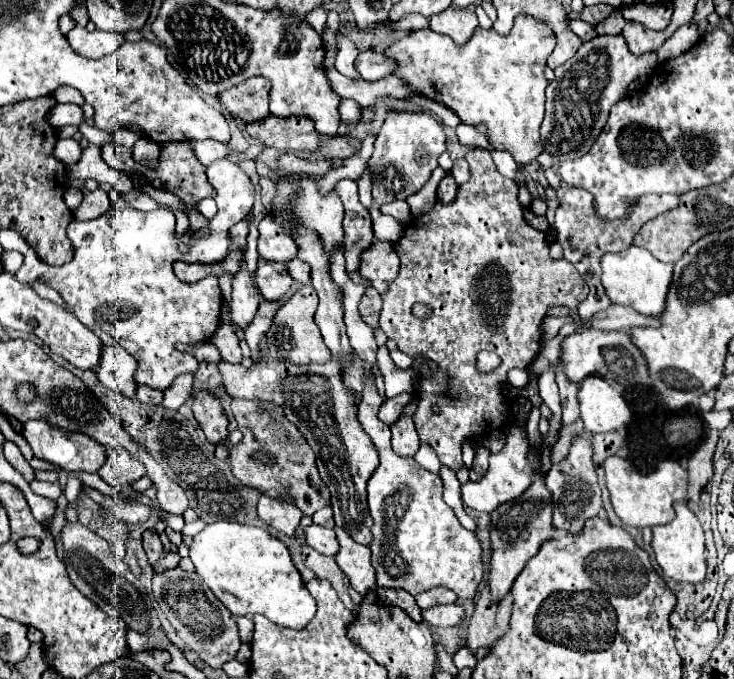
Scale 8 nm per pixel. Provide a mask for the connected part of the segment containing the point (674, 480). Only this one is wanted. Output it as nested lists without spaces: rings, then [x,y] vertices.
[[[611,456],[605,460],[605,484],[615,514],[623,524],[645,528],[659,526],[673,520],[673,502],[685,500],[687,494],[687,470],[675,460],[661,460],[653,472],[641,474],[629,460],[621,456]]]

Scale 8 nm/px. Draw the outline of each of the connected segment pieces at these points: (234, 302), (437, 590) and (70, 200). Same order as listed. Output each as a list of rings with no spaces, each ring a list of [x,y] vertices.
[[[241,268],[233,276],[233,294],[231,294],[231,324],[239,330],[245,330],[259,308],[259,290],[253,282],[253,276],[245,268]]]
[[[437,586],[419,594],[415,599],[417,603],[424,603],[424,609],[427,609],[436,604],[451,604],[457,600],[457,594],[449,588]]]
[[[69,188],[69,190],[65,192],[65,204],[67,204],[67,208],[69,208],[71,212],[81,204],[81,200],[83,200],[83,192],[81,192],[81,190]]]

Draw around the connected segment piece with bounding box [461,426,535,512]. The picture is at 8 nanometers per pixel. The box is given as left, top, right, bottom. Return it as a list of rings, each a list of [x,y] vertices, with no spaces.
[[[511,426],[507,430],[507,442],[505,442],[503,450],[489,456],[487,474],[479,482],[467,482],[461,488],[463,504],[473,510],[479,510],[479,512],[493,512],[499,504],[519,498],[529,488],[529,484],[533,482],[533,476],[535,476],[535,472],[527,460],[527,452],[529,452],[529,440],[527,440],[525,430],[521,426]]]

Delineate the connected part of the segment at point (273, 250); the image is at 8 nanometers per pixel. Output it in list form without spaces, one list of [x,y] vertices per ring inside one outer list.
[[[269,212],[259,224],[259,238],[257,238],[257,252],[265,260],[277,260],[277,262],[287,262],[297,256],[295,252],[295,242],[291,234],[279,224]]]

